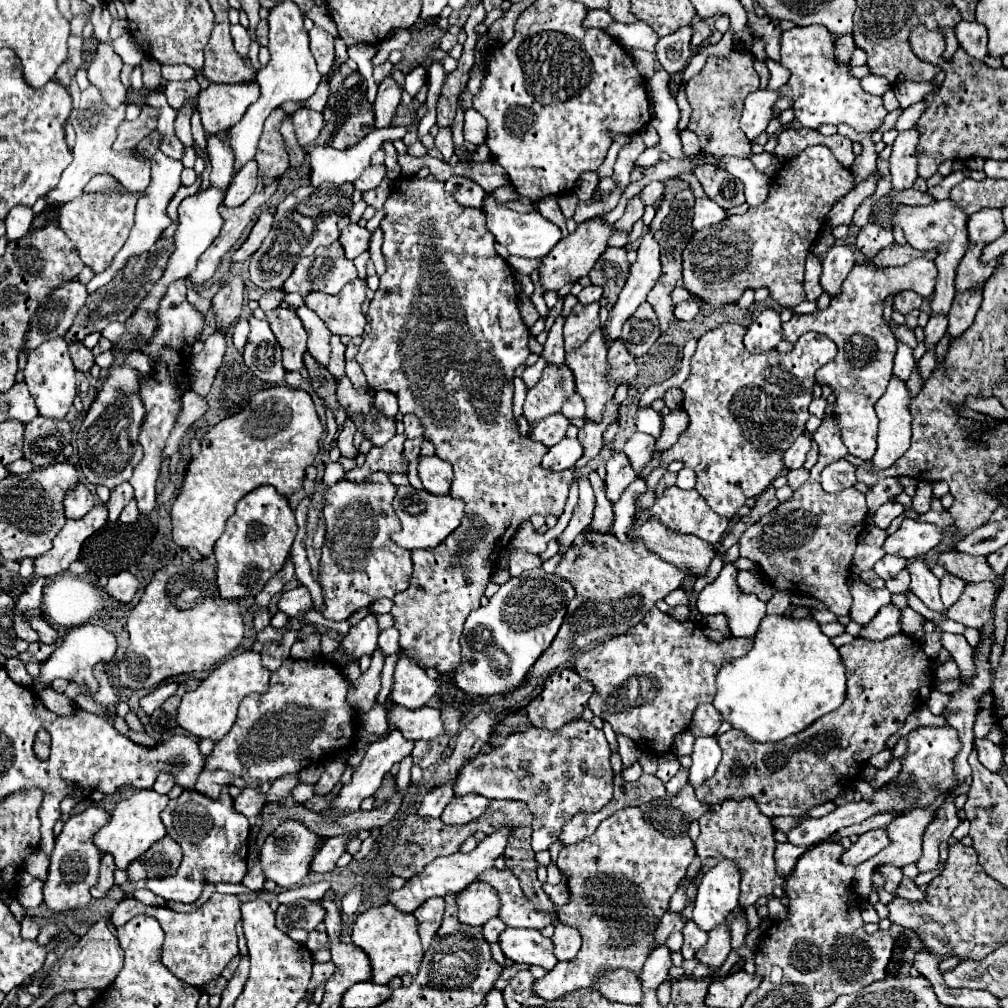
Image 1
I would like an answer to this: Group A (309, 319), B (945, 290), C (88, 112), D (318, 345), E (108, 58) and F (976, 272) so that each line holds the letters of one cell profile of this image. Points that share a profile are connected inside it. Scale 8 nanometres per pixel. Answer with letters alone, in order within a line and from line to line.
A D
B
C
E
F

